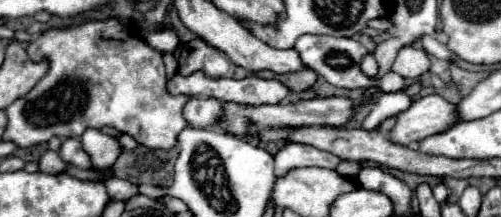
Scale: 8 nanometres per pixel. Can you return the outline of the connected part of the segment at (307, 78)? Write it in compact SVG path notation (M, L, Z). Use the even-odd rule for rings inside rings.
M303 68L303 70L295 72L295 74L271 74L269 70L261 70L257 76L259 78L275 78L279 82L283 82L289 90L295 90L295 92L311 88L315 84L315 80L317 80L315 70L311 70L311 68Z

